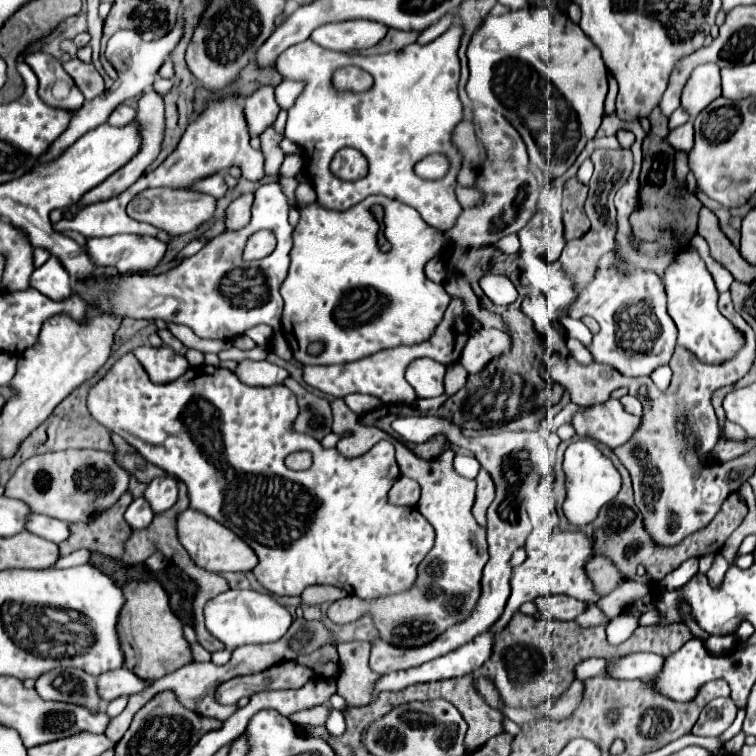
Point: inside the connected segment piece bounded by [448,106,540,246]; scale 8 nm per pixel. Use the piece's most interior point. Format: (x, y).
(511, 192)

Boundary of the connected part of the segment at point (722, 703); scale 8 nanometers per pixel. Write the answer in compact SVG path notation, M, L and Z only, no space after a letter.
M716 698L702 710L698 722L692 728L692 734L696 736L710 736L718 738L736 718L736 704L730 698Z

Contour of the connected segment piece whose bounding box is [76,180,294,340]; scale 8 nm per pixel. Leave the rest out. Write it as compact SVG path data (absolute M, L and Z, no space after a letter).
M278 180L262 184L254 192L252 212L266 214L266 230L274 232L278 246L276 250L262 258L246 262L242 258L244 242L252 236L252 228L242 228L238 232L224 232L212 238L198 254L186 258L178 268L172 268L158 276L94 276L76 280L76 292L90 308L98 308L104 314L114 314L120 318L146 318L164 320L168 324L184 324L200 338L220 338L230 340L244 334L248 328L258 324L268 324L280 332L280 312L284 310L278 286L284 282L290 266L292 252L292 232L288 222L288 196L284 194Z

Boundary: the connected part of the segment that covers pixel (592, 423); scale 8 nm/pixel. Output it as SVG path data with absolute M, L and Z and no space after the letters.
M610 398L604 404L594 404L578 412L574 416L574 428L578 436L598 440L608 448L616 448L638 432L640 418L628 414L618 400Z

